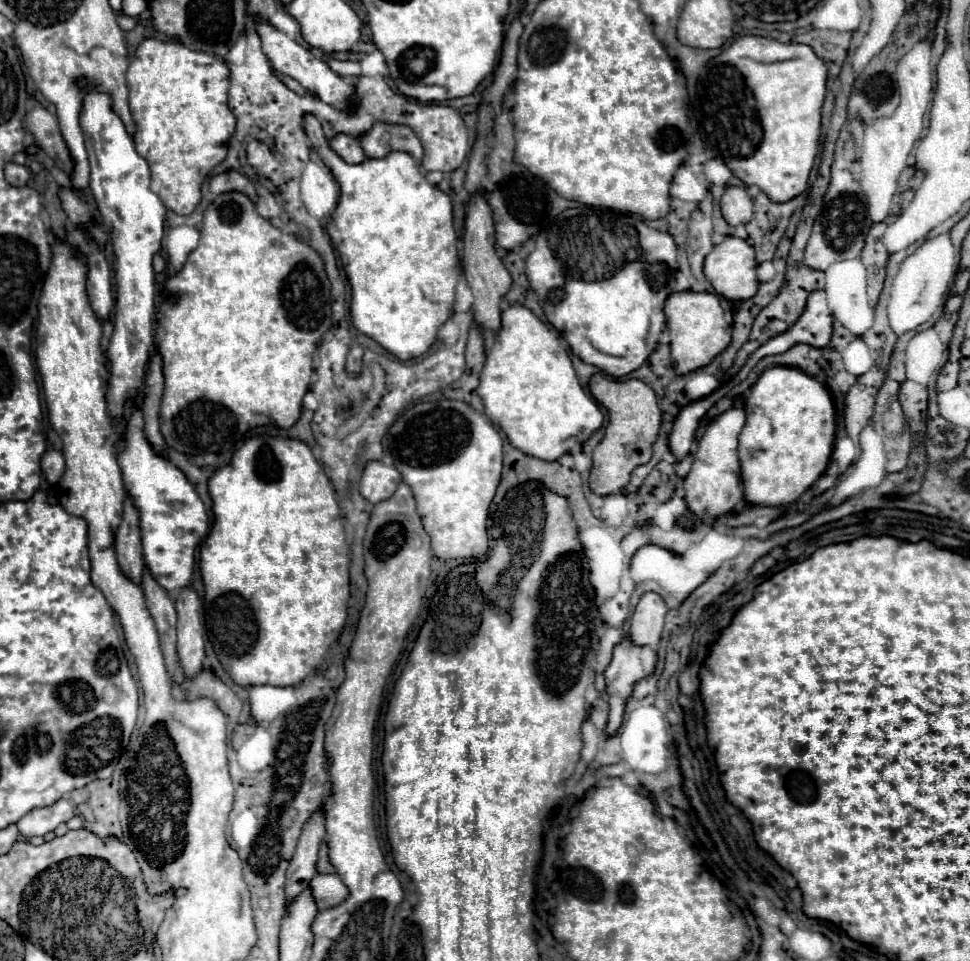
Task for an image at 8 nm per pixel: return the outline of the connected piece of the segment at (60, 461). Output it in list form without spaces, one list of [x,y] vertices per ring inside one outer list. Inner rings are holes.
[[[46,450],[46,454],[42,454],[40,466],[42,466],[42,472],[50,484],[56,484],[62,478],[64,468],[66,468],[62,452],[58,452],[58,450]]]

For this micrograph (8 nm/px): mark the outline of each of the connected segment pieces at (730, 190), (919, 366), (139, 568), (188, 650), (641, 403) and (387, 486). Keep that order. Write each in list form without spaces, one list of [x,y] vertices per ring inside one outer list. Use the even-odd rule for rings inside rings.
[[[728,186],[720,200],[722,216],[730,226],[746,224],[752,218],[752,198],[742,186]]]
[[[930,328],[918,332],[906,348],[906,376],[918,384],[928,384],[928,380],[936,374],[936,370],[944,364],[946,346],[940,342],[938,334]]]
[[[126,496],[126,500],[124,500],[124,518],[116,532],[114,544],[116,544],[116,556],[118,556],[118,564],[120,564],[122,572],[130,580],[140,584],[146,566],[144,566],[144,556],[142,556],[138,510],[130,496]]]
[[[192,586],[180,590],[176,598],[176,612],[178,612],[178,656],[184,666],[186,676],[194,676],[202,670],[204,660],[204,626],[200,620],[200,598]]]
[[[598,372],[590,378],[588,386],[598,404],[608,410],[608,426],[604,438],[594,448],[594,466],[590,470],[590,488],[606,496],[622,490],[630,480],[630,472],[652,458],[652,444],[658,438],[662,412],[654,390],[640,380],[616,380]]]
[[[374,460],[364,468],[364,474],[360,478],[360,494],[368,502],[378,504],[382,500],[388,500],[400,482],[402,478],[394,466],[386,466],[384,462]]]

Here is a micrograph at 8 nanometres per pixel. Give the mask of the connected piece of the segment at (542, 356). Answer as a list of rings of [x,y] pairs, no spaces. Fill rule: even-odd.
[[[512,304],[502,312],[502,326],[494,336],[494,344],[486,354],[486,362],[480,374],[478,396],[484,402],[486,416],[506,432],[512,446],[548,462],[558,460],[562,454],[570,452],[576,440],[588,440],[590,434],[596,432],[604,422],[600,406],[578,382],[564,338],[522,304]]]

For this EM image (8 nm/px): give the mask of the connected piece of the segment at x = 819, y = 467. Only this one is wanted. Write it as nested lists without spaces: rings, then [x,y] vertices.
[[[772,366],[764,370],[764,374],[752,386],[752,392],[744,408],[746,408],[746,426],[740,434],[738,452],[742,464],[746,502],[762,506],[784,506],[794,502],[822,476],[832,454],[836,422],[830,392],[816,378],[802,374],[802,370],[794,370],[788,366]]]

